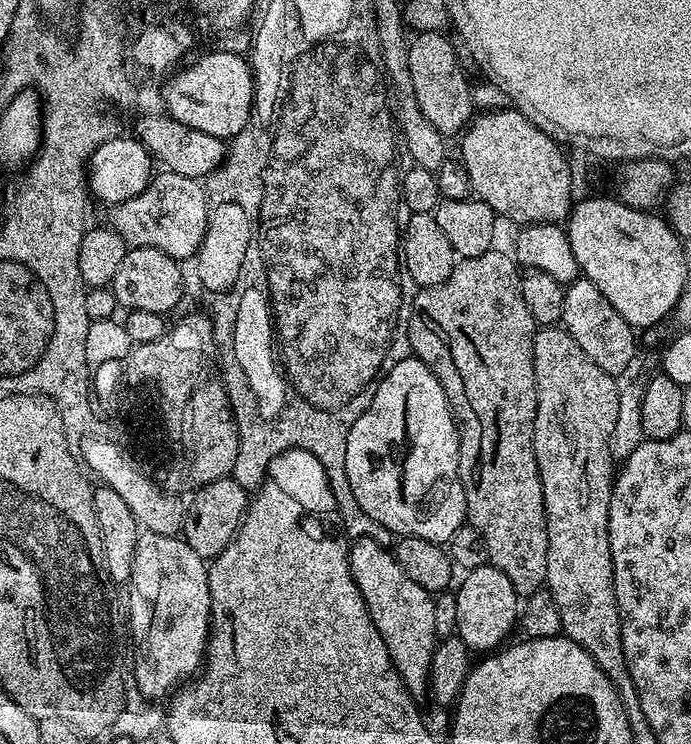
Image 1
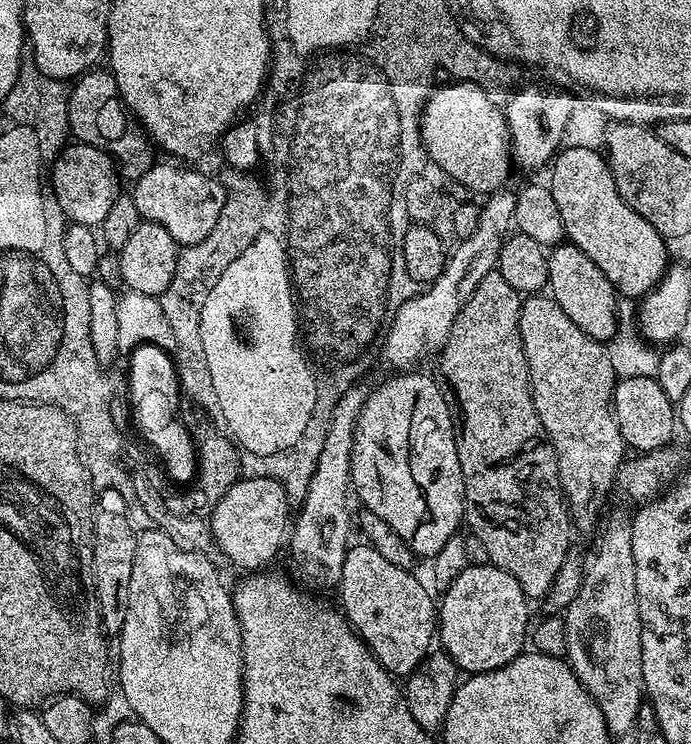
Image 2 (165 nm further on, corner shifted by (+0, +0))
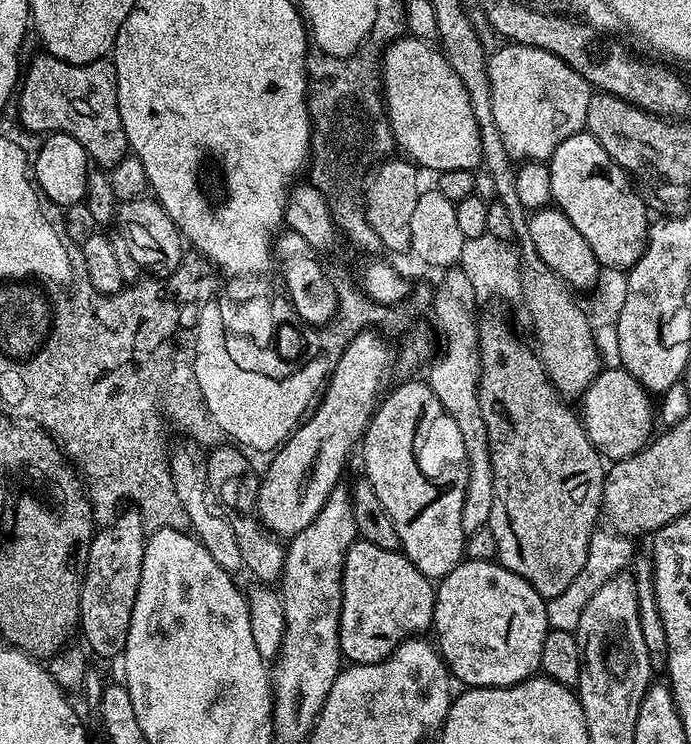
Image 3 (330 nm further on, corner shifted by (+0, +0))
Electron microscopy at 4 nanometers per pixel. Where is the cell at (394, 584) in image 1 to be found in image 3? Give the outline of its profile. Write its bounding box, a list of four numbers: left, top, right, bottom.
[340,539,436,664]

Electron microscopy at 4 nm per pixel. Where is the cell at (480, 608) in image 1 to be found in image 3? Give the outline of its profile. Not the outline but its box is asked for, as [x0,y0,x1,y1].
[432,559,550,688]

